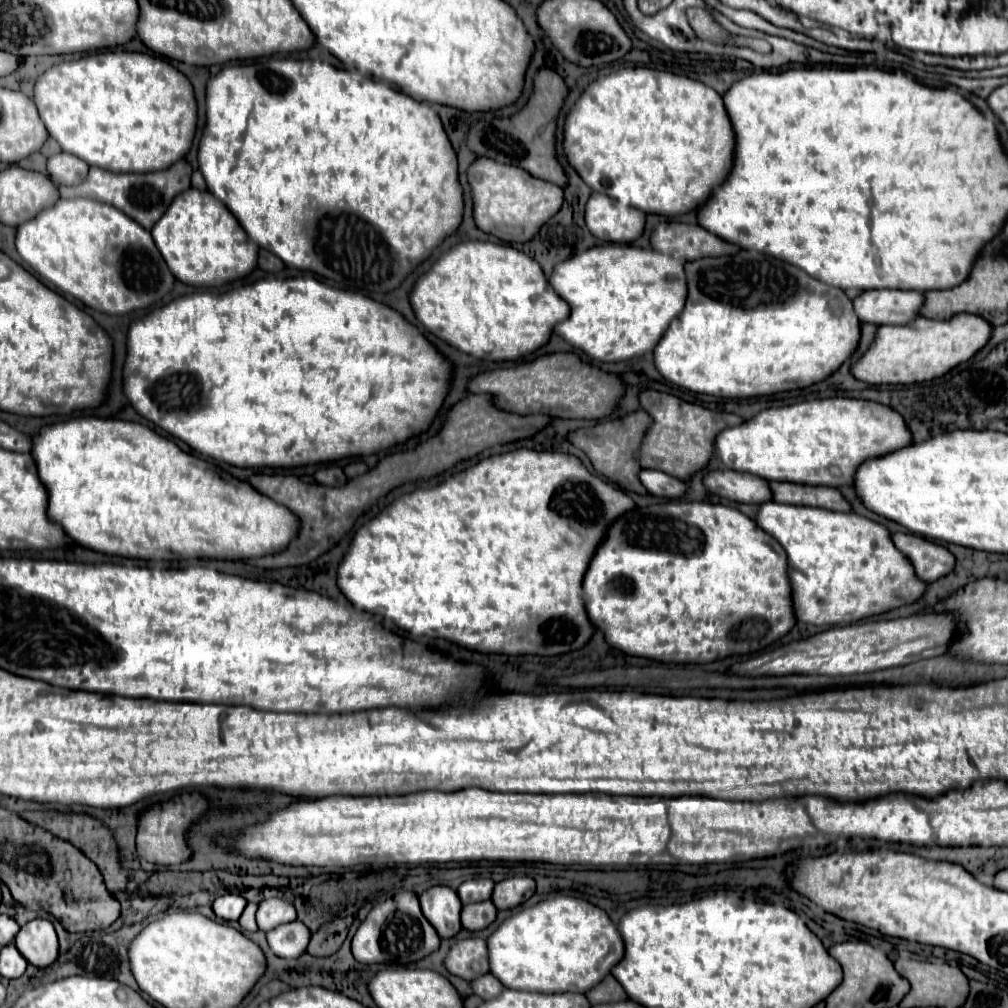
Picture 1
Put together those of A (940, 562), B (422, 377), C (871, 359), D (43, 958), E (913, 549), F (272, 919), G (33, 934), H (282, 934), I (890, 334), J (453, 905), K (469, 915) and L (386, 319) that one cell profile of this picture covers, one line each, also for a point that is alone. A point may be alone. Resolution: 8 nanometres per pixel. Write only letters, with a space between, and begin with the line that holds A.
A E
B L
C I
D G
F
H
J
K

